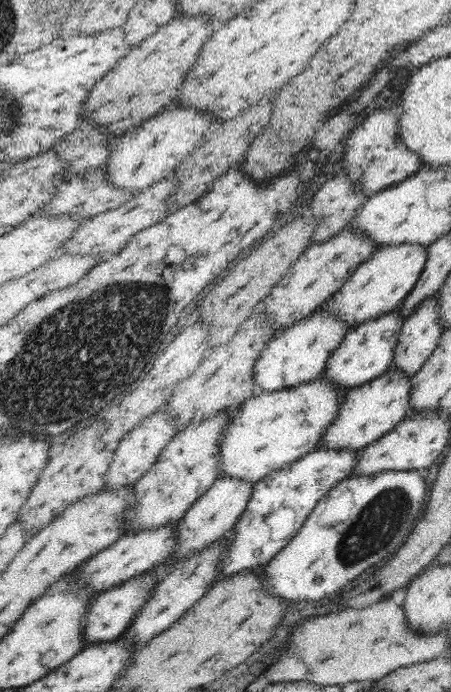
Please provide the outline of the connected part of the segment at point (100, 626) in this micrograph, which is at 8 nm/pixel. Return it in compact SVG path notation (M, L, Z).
M142 574L107 591L99 592L98 596L91 600L85 616L85 642L88 646L122 637L125 630L131 627L133 620L155 593L157 584L158 581Z

